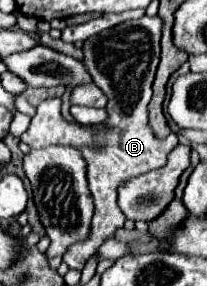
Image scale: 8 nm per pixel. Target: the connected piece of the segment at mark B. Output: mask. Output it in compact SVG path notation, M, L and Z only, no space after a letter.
M143 16L139 20L123 22L95 38L89 38L83 46L87 70L107 96L107 120L103 122L103 132L93 132L89 126L67 124L61 116L61 98L49 98L37 106L37 114L31 120L29 130L21 136L21 142L31 148L43 146L73 146L87 162L87 182L93 196L95 212L91 218L91 232L85 240L75 242L63 254L63 262L73 270L83 270L87 260L97 252L97 248L113 238L115 230L125 224L123 212L117 206L117 188L121 182L145 174L149 170L161 168L167 162L169 152L179 144L175 134L167 138L157 138L147 122L143 122L143 104L151 100L151 84L159 64L159 40L161 40L161 18Z

